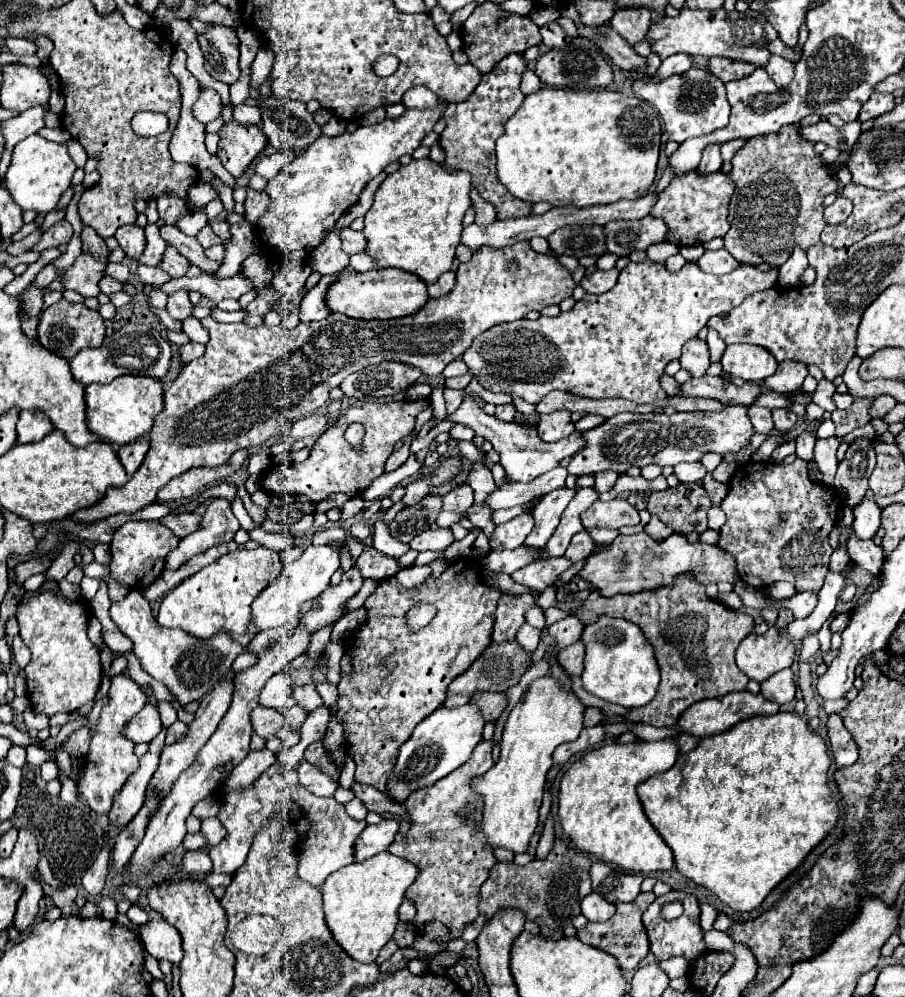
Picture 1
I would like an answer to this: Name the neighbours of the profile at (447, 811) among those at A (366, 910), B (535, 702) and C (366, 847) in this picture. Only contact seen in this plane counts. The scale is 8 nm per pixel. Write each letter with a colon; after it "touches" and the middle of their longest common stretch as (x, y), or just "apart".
A: touches (412, 865)
B: touches (482, 807)
C: touches (393, 842)

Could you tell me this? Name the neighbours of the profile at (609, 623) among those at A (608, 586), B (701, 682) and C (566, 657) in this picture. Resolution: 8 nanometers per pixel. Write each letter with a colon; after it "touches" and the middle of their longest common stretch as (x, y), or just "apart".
A: apart
B: touches (651, 646)
C: touches (583, 657)

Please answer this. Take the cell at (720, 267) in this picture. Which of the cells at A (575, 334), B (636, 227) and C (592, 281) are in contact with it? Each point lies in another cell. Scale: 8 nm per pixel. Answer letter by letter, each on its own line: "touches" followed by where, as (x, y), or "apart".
A: touches (717, 274)
B: apart
C: apart

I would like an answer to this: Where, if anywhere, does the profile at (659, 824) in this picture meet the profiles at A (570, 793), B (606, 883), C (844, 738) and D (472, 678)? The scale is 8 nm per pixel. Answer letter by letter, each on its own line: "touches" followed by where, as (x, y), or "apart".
A: touches (647, 815)
B: apart
C: touches (827, 748)
D: apart

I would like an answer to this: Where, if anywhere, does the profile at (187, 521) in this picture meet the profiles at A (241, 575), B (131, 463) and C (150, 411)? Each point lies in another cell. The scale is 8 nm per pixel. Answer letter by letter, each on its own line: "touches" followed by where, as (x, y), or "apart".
A: apart
B: apart
C: apart

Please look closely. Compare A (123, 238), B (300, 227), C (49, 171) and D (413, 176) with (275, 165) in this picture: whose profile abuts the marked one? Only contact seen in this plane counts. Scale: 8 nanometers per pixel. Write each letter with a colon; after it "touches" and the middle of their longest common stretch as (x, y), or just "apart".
A: apart
B: touches (281, 167)
C: apart
D: apart

